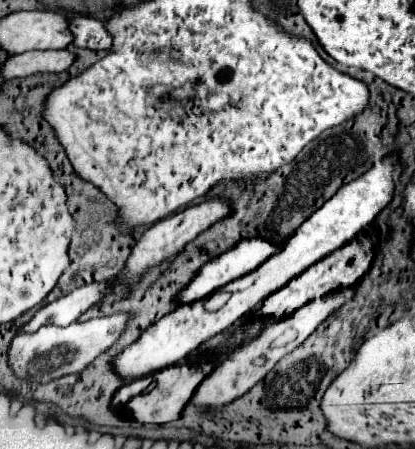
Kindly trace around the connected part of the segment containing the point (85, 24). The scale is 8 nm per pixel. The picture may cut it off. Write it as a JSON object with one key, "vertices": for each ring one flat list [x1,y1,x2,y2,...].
{"vertices":[[75,18,71,22,71,32,75,36,73,44,77,48,89,48,89,50,109,50,111,48,111,34,105,28,103,22,95,18]]}

